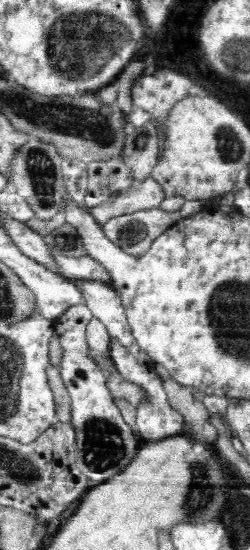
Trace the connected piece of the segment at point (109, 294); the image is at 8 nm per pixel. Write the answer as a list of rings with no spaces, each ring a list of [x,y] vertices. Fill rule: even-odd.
[[[67,278],[66,280],[75,283],[81,289],[83,302],[91,309],[93,316],[99,318],[107,327],[113,339],[117,339],[141,364],[151,364],[150,356],[145,354],[136,343],[127,322],[126,310],[121,297],[111,284],[77,278]]]

